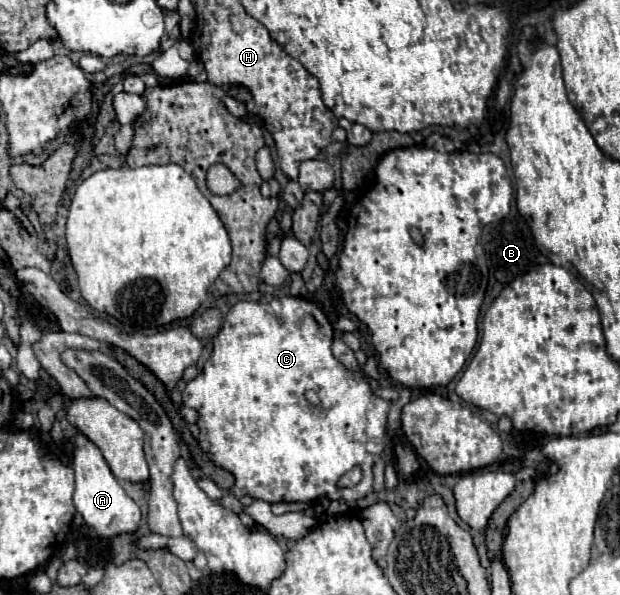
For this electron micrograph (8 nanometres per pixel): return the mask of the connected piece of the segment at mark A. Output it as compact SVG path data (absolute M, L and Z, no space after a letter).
M77 436L73 440L75 454L73 454L73 466L75 466L75 494L73 504L83 516L85 524L91 526L99 538L115 538L117 534L133 534L139 530L141 524L141 510L135 504L133 498L125 494L125 490L119 486L115 476L109 470L109 464L101 456L99 448L87 440L85 436Z

